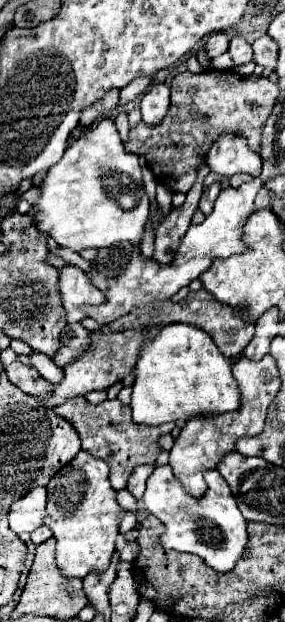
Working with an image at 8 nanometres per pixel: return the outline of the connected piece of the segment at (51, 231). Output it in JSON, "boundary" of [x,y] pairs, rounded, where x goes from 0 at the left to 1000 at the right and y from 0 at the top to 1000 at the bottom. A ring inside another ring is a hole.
{"boundary":[[[361,190],[333,206],[305,206],[291,219],[228,241],[221,254],[172,270],[158,289],[144,293],[144,318],[130,325],[130,338],[130,367],[172,376],[214,399],[284,405],[291,399],[375,399],[411,389],[453,389],[474,402],[488,402],[523,350],[523,318],[502,302],[488,257],[474,248],[432,238],[389,190]]]}

